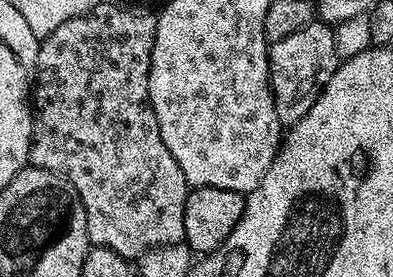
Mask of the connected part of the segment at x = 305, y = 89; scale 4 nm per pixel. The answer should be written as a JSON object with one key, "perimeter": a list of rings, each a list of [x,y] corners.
{"perimeter":[[[327,22],[307,24],[286,38],[271,41],[268,49],[268,77],[272,83],[274,110],[278,110],[281,125],[291,126],[306,118],[310,106],[314,106],[326,82],[330,82],[341,59],[336,49],[333,25]]]}

